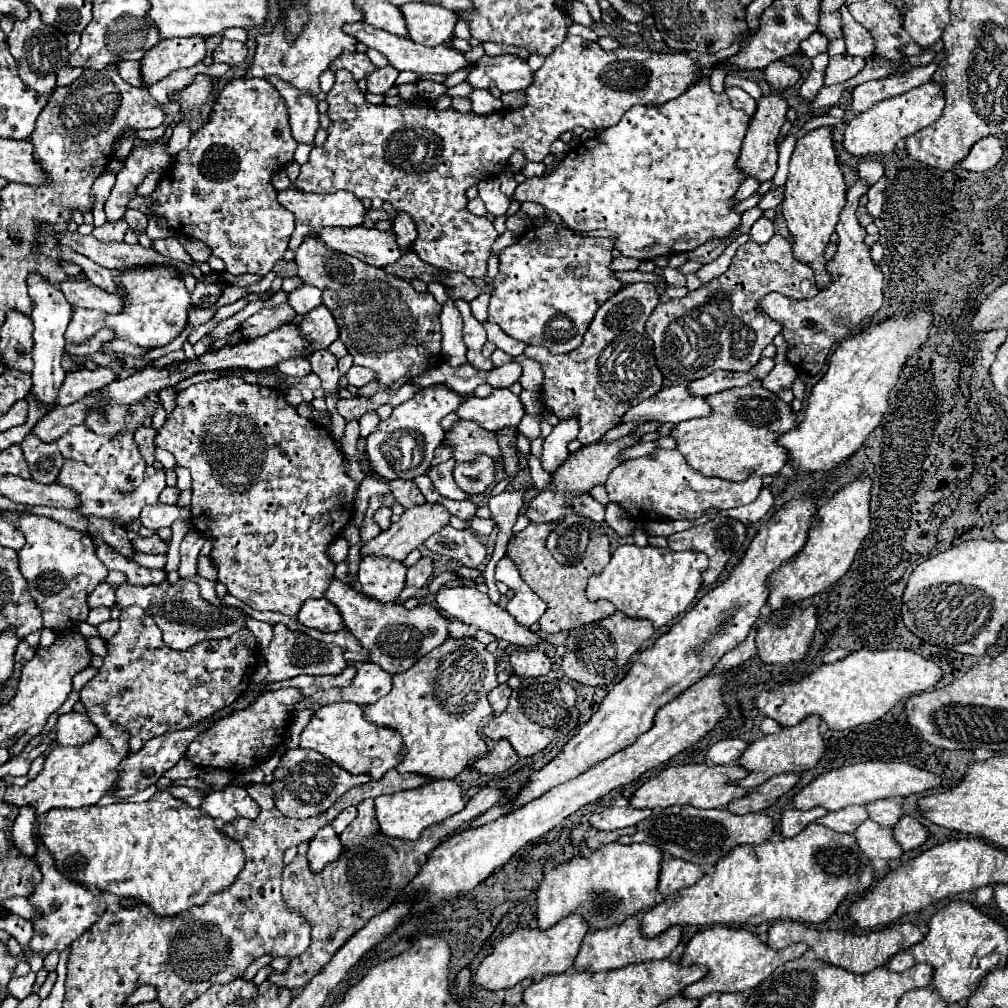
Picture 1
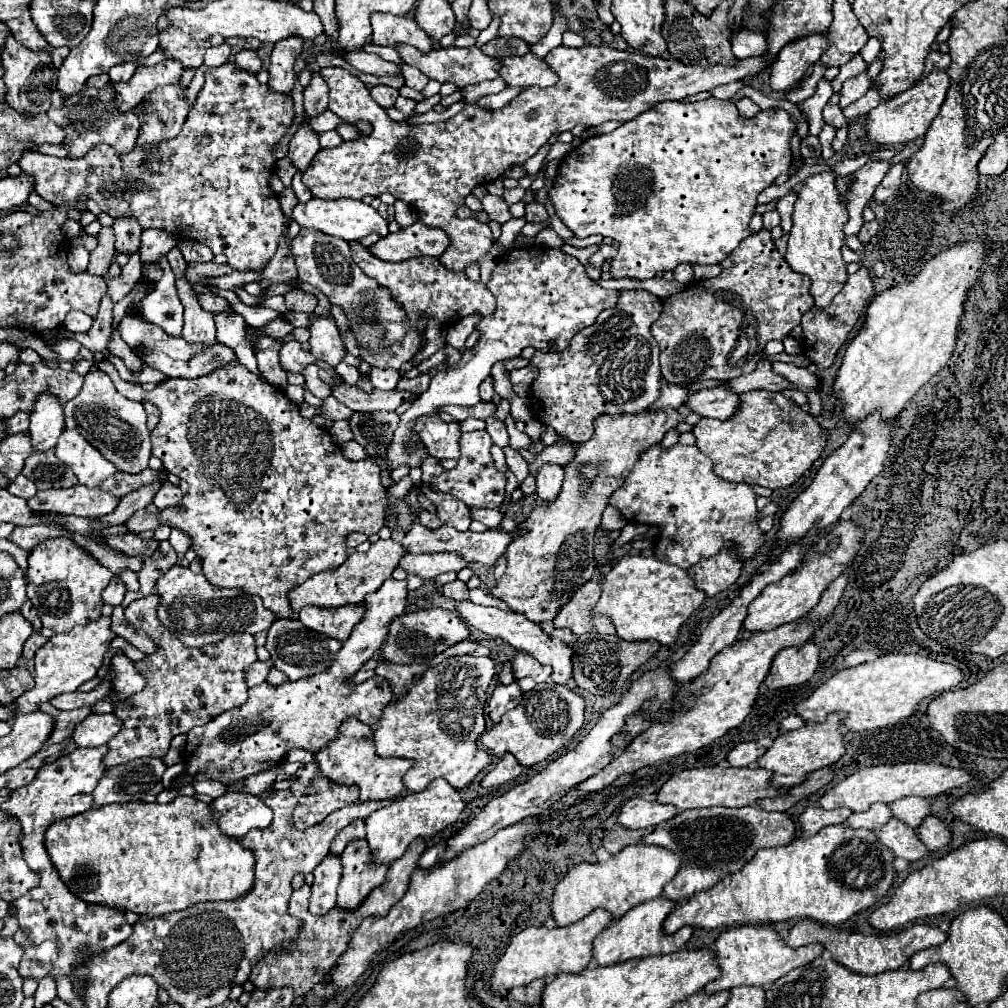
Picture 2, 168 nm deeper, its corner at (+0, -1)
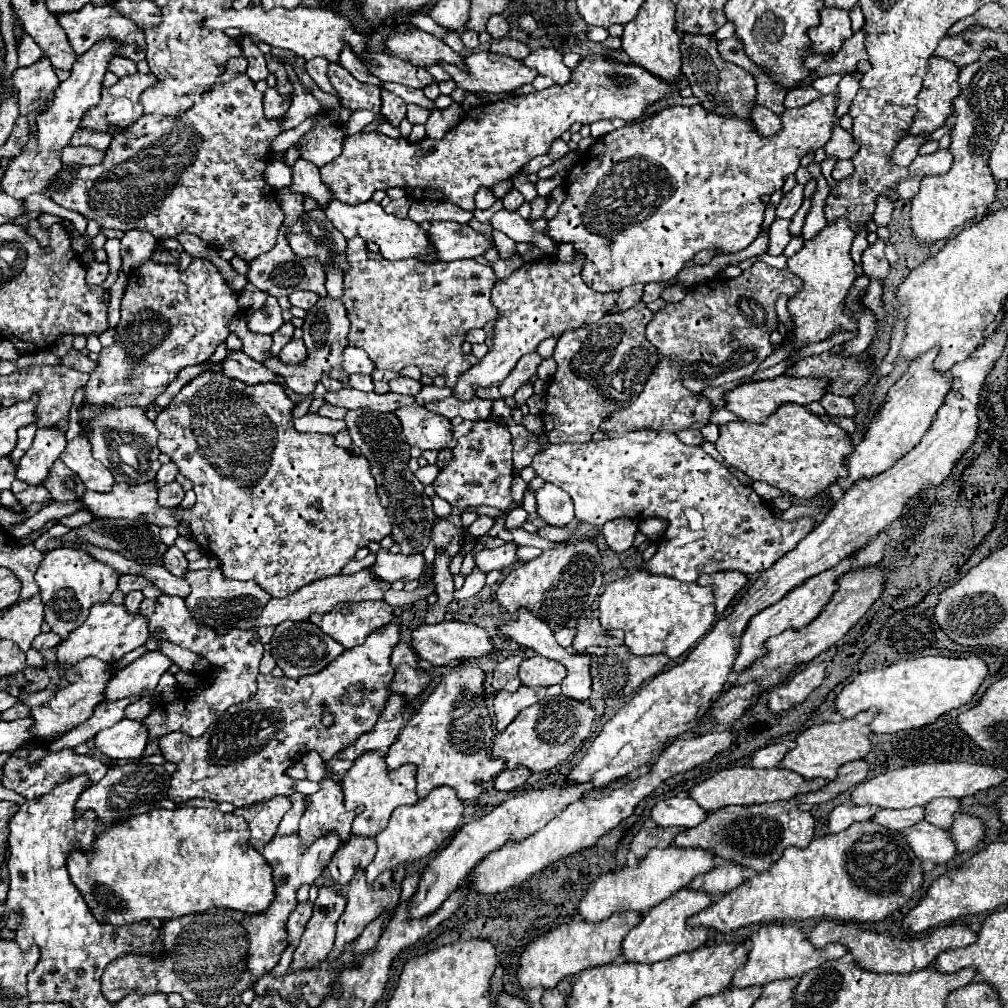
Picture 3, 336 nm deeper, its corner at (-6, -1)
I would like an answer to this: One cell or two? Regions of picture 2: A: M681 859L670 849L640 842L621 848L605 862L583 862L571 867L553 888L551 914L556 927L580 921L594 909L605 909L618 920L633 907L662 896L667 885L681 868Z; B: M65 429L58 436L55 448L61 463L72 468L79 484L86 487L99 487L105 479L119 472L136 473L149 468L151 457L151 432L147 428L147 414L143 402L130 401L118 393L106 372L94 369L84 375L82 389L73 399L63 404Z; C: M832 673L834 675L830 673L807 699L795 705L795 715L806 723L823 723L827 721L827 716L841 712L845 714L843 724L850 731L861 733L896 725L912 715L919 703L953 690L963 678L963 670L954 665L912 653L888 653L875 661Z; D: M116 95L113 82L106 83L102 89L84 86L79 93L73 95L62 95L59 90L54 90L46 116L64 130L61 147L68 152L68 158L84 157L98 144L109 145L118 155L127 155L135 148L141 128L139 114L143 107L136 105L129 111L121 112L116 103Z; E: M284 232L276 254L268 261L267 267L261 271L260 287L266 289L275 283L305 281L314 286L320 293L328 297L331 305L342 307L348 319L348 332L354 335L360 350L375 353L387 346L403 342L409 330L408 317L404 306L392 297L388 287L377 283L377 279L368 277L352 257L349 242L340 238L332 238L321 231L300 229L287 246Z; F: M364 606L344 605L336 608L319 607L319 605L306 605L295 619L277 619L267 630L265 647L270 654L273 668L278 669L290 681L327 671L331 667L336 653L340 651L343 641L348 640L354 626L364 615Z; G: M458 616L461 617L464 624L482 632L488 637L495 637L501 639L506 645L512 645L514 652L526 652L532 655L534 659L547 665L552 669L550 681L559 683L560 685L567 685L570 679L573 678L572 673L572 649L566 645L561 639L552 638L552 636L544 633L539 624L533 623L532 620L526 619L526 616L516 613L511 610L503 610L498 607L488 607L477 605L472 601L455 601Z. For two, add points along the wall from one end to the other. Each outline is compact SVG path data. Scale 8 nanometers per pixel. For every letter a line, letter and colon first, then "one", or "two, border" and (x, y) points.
A: one
B: two, border (65, 428), (77, 430), (119, 471)
C: one
D: one
E: two, border (291, 248), (290, 251), (297, 266), (299, 278)
F: two, border (295, 620), (312, 630), (322, 632), (342, 642)
G: one

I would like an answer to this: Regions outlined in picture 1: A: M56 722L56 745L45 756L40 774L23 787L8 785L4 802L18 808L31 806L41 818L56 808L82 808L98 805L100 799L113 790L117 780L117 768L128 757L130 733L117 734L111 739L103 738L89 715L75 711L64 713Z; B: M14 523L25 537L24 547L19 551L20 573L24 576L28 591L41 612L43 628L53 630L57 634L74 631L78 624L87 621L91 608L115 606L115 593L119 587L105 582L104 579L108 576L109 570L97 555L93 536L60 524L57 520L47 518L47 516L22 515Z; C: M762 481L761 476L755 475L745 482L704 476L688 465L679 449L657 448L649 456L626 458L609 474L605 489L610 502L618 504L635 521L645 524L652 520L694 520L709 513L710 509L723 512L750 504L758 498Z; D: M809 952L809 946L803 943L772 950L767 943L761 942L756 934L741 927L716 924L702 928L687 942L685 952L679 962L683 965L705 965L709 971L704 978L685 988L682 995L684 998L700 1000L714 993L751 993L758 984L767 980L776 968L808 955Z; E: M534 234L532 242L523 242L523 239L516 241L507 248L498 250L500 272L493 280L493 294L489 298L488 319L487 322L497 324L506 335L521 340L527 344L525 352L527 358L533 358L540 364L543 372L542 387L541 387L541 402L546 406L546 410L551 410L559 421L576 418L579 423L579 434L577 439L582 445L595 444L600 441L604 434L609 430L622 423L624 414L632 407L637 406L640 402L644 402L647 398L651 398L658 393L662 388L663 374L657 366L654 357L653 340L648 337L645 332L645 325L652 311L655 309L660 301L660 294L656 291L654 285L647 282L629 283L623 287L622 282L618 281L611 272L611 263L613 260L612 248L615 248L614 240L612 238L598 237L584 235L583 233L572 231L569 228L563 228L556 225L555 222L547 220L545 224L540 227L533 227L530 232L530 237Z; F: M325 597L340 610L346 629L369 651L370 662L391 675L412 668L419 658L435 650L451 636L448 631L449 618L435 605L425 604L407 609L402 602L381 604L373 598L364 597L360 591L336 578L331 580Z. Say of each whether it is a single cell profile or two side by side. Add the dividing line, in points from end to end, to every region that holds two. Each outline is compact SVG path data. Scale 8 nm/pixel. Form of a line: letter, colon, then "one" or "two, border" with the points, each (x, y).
A: two, border (99, 735), (79, 745), (58, 745)
B: two, border (104, 581), (87, 596), (86, 600), (90, 609)
C: one
D: one
E: two, border (622, 286), (595, 312), (581, 342), (573, 349), (552, 353), (543, 346), (527, 345)
F: one

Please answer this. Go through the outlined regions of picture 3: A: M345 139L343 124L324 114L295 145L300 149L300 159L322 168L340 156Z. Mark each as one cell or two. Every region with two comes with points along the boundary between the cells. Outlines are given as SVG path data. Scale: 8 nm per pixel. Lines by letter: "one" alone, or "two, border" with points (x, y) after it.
A: one

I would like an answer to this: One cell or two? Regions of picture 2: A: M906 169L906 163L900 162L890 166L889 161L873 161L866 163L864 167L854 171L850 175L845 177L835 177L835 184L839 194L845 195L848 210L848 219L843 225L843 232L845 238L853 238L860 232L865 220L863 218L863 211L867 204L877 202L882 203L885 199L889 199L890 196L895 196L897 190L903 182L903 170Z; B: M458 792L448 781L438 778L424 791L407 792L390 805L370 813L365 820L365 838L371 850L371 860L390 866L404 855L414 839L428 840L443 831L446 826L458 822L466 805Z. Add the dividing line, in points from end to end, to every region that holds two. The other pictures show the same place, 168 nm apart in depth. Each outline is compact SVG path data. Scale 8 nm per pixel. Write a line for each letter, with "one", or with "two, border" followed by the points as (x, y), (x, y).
A: two, border (890, 166), (873, 191), (871, 202)
B: one

